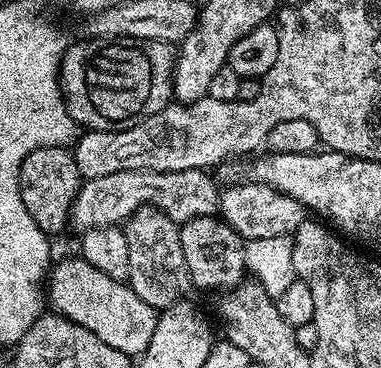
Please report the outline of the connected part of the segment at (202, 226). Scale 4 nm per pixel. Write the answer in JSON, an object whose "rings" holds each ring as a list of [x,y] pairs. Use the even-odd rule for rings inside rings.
{"rings":[[[218,215],[198,216],[179,224],[181,251],[185,253],[185,266],[196,289],[208,288],[214,294],[242,284],[247,272],[245,241]]]}

